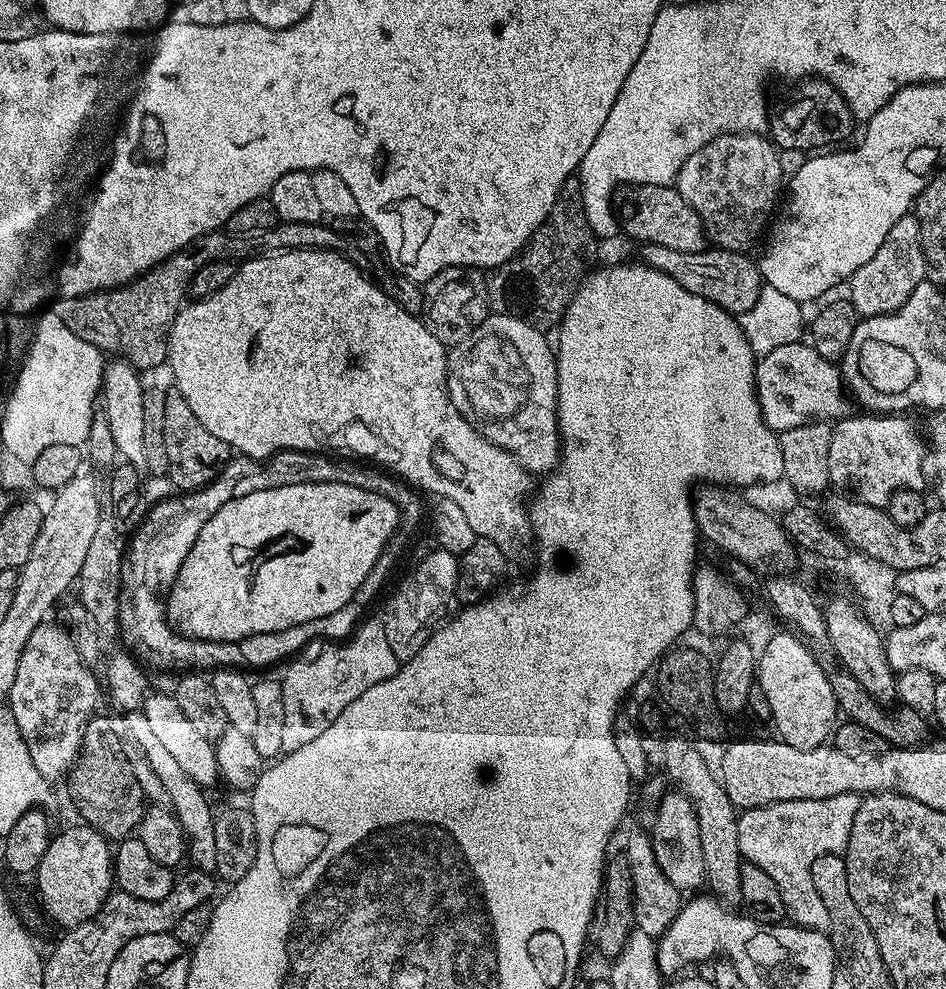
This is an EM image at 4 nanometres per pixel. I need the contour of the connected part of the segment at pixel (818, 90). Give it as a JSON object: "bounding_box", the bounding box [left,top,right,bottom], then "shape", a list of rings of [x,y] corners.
{"bounding_box":[770,78,854,154],"shape":[[[808,78],[788,104],[775,109],[770,120],[770,139],[777,149],[798,150],[805,154],[820,154],[825,150],[835,149],[852,132],[854,117],[847,100],[830,82],[819,78]]]}

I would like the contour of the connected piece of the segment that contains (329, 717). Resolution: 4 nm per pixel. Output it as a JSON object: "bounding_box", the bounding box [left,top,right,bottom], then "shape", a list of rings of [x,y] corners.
{"bounding_box":[282,619,398,752],"shape":[[[383,619],[367,620],[343,642],[328,646],[330,648],[318,653],[313,660],[300,660],[285,670],[282,675],[282,702],[286,706],[282,733],[284,752],[293,752],[306,746],[306,742],[314,742],[354,698],[396,671],[398,661],[394,650],[390,650],[390,642],[386,642]]]}

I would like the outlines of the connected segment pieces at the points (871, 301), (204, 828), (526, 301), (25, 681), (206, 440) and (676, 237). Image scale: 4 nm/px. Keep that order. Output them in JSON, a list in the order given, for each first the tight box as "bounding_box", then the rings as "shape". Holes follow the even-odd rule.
[{"bounding_box":[846,214,926,317],"shape":[[[909,214],[898,218],[894,226],[890,226],[890,234],[878,246],[878,254],[866,262],[866,266],[858,266],[854,274],[846,281],[847,299],[856,307],[857,317],[890,315],[896,312],[915,290],[919,283],[926,280],[924,251],[920,245],[920,227],[915,215]]]},{"bounding_box":[123,711,216,873],"shape":[[[143,711],[127,713],[123,717],[124,724],[128,727],[127,739],[140,747],[140,752],[144,755],[144,760],[148,763],[150,771],[156,775],[158,783],[164,787],[166,795],[172,799],[170,803],[171,811],[174,813],[176,820],[180,824],[181,830],[184,832],[186,841],[186,856],[190,861],[192,868],[200,868],[203,872],[215,873],[216,855],[214,854],[214,808],[208,805],[205,789],[199,784],[195,784],[193,780],[186,774],[186,770],[182,770],[182,766],[178,766],[178,761],[169,753],[164,743],[152,733],[150,722],[143,714]],[[192,860],[192,862],[191,862]]]},{"bounding_box":[487,174,598,330],"shape":[[[576,174],[570,175],[558,194],[551,214],[544,219],[542,226],[538,226],[538,230],[528,239],[524,249],[500,267],[491,269],[487,277],[489,309],[496,314],[517,316],[522,322],[541,330],[555,329],[566,314],[572,295],[580,287],[580,281],[593,267],[592,259],[596,256],[596,244],[598,245],[598,237],[590,230],[590,222],[586,222],[586,210],[582,206],[580,177]]]},{"bounding_box":[6,622,102,782],"shape":[[[53,622],[39,624],[18,658],[18,674],[6,701],[12,709],[14,722],[22,730],[30,762],[38,766],[38,774],[49,782],[63,781],[76,766],[83,746],[84,732],[97,711],[96,703],[102,700],[102,684],[84,665],[72,636]]]},{"bounding_box":[164,390,234,492],"shape":[[[175,390],[165,391],[166,414],[164,421],[164,433],[166,434],[166,458],[168,459],[167,479],[172,480],[173,489],[194,492],[198,488],[205,488],[215,476],[219,476],[221,470],[233,459],[234,453],[222,438],[210,434],[202,422],[198,422],[194,410],[190,410],[186,398]]]},{"bounding_box":[618,184,706,252],"shape":[[[634,184],[627,189],[624,197],[618,200],[618,228],[632,240],[640,240],[641,245],[657,244],[670,246],[670,250],[683,252],[702,252],[706,248],[704,221],[667,184]]]}]

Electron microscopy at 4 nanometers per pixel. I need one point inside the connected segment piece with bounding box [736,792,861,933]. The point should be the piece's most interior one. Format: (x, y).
(785, 839)

